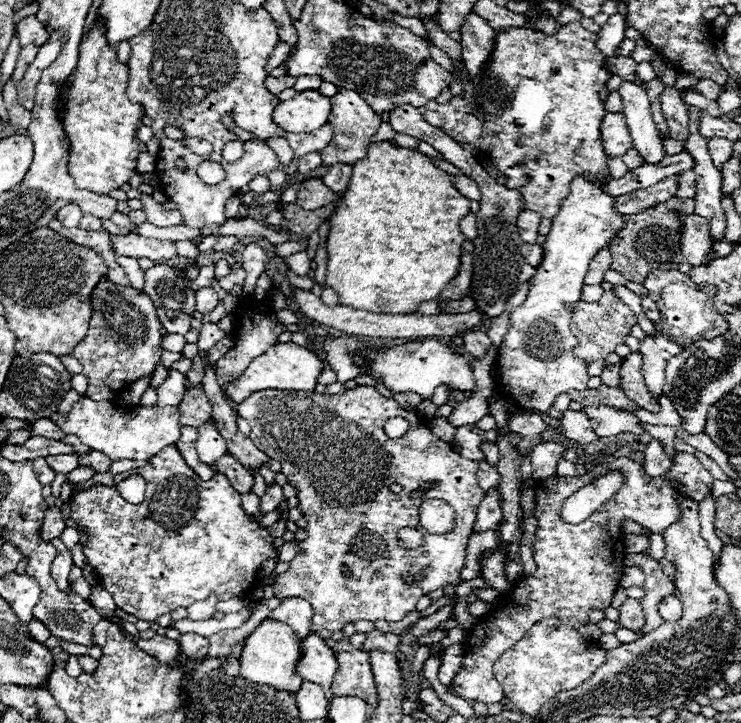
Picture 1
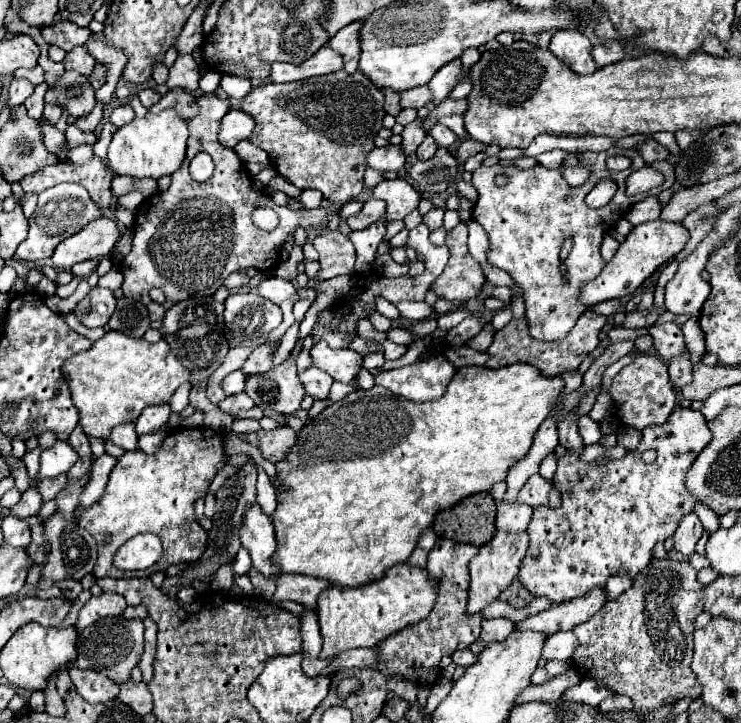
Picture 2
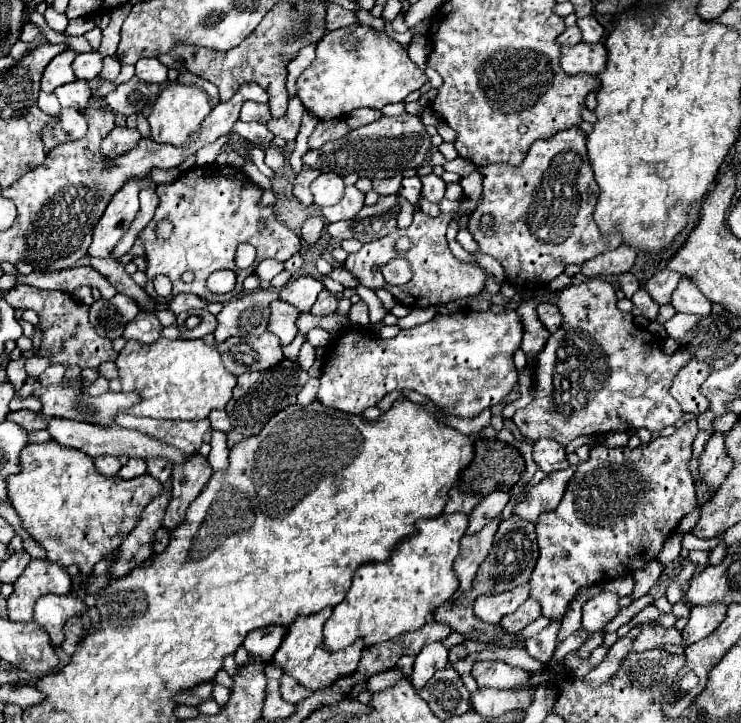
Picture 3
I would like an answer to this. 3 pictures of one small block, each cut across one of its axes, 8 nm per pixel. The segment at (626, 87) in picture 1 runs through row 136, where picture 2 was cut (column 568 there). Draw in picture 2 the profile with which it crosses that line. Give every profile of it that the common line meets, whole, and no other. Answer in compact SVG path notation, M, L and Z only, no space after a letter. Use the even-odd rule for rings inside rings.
M556 632L556 634L552 634L552 636L546 638L542 656L546 660L568 662L572 658L576 646L578 646L578 638L576 638L574 632Z

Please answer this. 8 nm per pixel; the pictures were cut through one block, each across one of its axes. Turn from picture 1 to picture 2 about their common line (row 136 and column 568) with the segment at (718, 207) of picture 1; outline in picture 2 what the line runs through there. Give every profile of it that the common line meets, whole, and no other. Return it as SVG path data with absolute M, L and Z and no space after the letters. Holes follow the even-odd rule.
M580 680L576 686L568 688L564 694L562 694L562 700L564 702L582 702L586 706L598 706L604 698L608 698L610 694L614 694L612 690L600 686L598 682L594 680Z

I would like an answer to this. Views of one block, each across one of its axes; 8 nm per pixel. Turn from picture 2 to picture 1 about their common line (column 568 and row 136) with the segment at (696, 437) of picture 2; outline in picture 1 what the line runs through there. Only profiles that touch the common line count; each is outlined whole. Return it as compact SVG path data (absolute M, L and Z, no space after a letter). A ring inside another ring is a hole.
M580 22L564 24L552 36L514 26L498 30L488 62L478 76L472 76L476 106L482 106L484 120L474 116L474 108L466 104L462 96L452 96L448 104L428 102L420 108L420 114L426 122L442 128L456 142L474 144L482 150L490 162L506 174L506 186L522 192L526 210L538 212L542 218L554 218L576 176L584 176L586 180L608 176L608 156L600 140L600 122L606 116L606 110L598 92L606 86L610 72L604 68L602 52L596 50L596 40L598 34L582 28Z

